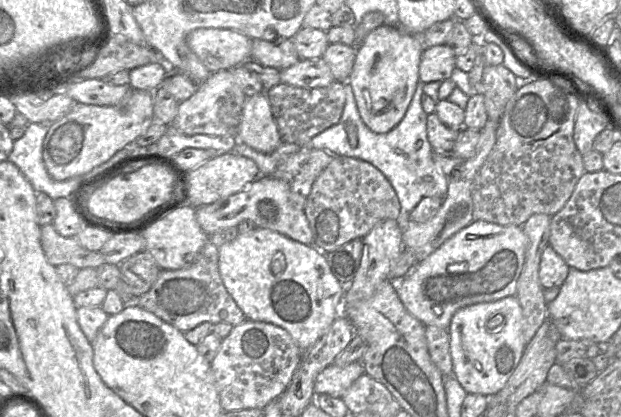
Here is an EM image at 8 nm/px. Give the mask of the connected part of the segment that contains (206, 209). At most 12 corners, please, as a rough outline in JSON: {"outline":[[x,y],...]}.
{"outline":[[282,180],[246,189],[196,208],[208,235],[252,221],[312,245],[303,210]]}

